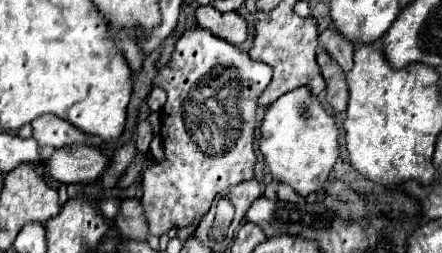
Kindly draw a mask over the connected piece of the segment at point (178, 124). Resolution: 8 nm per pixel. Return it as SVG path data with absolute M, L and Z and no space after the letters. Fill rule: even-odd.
M192 28L174 46L174 52L166 66L154 76L152 84L168 94L166 106L162 108L162 128L160 140L164 148L164 162L148 166L142 174L142 206L148 218L148 228L152 234L162 236L170 228L192 226L196 218L204 216L218 192L250 180L254 176L252 168L256 162L254 154L254 128L256 128L256 108L258 96L272 80L272 68L264 62L254 62L246 52L212 36L208 30Z

